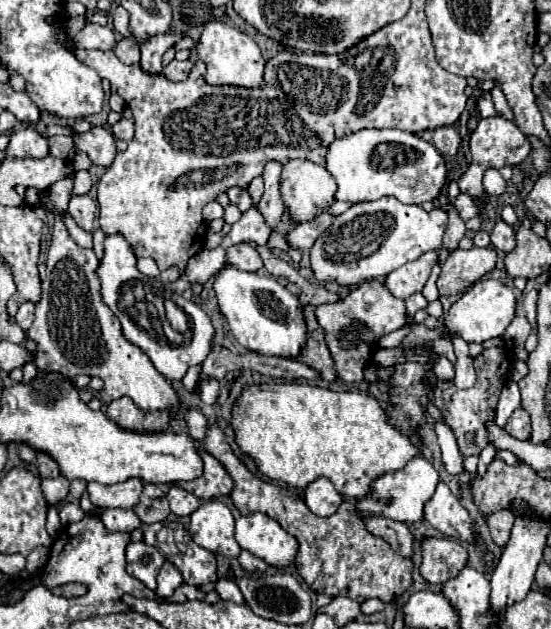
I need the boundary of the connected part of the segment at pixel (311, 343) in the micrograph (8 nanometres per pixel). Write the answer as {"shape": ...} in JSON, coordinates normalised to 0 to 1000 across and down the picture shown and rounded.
{"shape":[[[557,485],[550,491],[550,498],[554,498],[554,510],[557,510],[557,548],[554,548],[554,558],[543,574],[575,587],[583,603],[604,606],[608,603],[608,574],[593,555],[590,529],[586,529],[583,517],[575,514],[572,488]]]}

